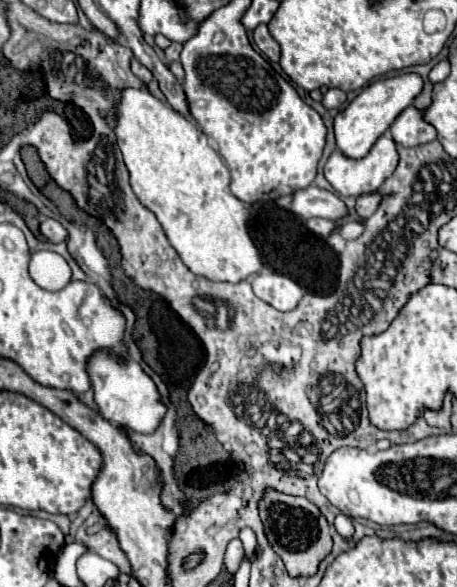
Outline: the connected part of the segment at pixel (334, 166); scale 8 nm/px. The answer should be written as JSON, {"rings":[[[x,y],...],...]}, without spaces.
{"rings":[[[386,133],[386,135],[382,135],[382,137],[374,143],[374,147],[370,149],[370,153],[368,153],[366,157],[362,157],[362,159],[346,157],[340,149],[336,149],[336,151],[328,157],[328,161],[326,161],[326,165],[324,165],[324,175],[326,175],[328,183],[330,183],[340,195],[344,195],[344,197],[350,197],[350,195],[360,197],[362,193],[372,193],[372,191],[380,189],[380,185],[386,181],[386,177],[390,177],[390,173],[396,169],[396,165],[398,165],[396,143],[394,143],[394,139]]]}

